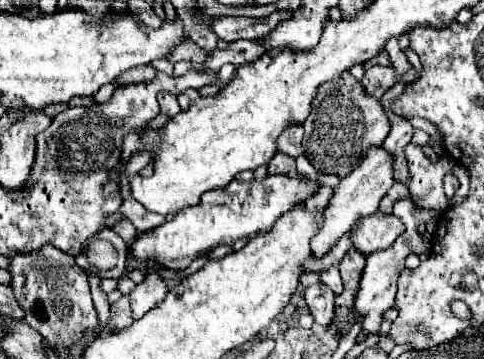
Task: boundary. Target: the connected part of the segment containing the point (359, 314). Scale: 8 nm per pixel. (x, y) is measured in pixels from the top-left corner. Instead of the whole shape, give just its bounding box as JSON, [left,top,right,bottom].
[354,198,436,336]

